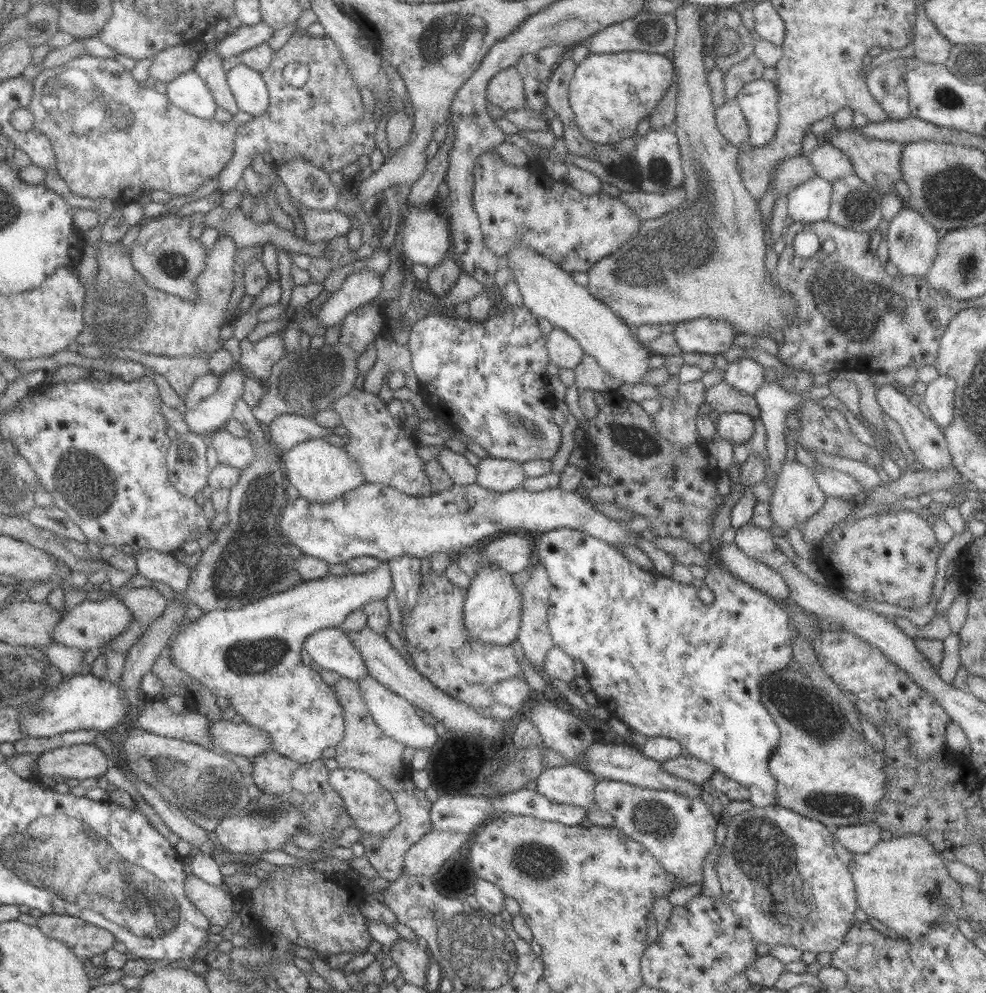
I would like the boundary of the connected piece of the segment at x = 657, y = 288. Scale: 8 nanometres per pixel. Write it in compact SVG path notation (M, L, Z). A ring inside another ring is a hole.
M683 2L672 14L676 24L676 38L671 62L674 66L674 81L677 82L675 118L672 124L679 145L679 160L684 175L684 183L680 188L685 191L685 200L664 216L641 221L635 236L586 270L588 283L585 287L593 298L600 300L601 304L611 309L628 325L657 326L670 322L711 318L732 324L738 334L745 333L761 338L767 335L764 326L782 330L786 320L793 319L797 301L787 290L778 288L778 283L772 275L765 278L763 260L766 235L763 233L757 200L745 190L736 170L739 152L737 146L729 144L716 127L716 108L712 105L711 89L708 86L701 55L704 47L703 8Z

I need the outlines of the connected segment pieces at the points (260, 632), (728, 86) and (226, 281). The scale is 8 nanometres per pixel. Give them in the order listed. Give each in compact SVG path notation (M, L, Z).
M382 561L379 568L373 571L349 576L326 575L303 581L289 590L245 604L241 608L203 612L168 642L169 659L175 667L196 678L215 696L226 698L243 722L264 730L270 738L271 751L299 764L313 762L325 748L339 744L343 738L344 720L332 687L320 677L320 673L301 663L299 653L303 642L312 632L339 626L349 612L360 609L366 602L384 600L391 590L391 573L387 561Z
M753 55L745 58L741 63L735 64L723 73L723 103L736 97L737 92L755 79L761 79L761 73L766 67Z
M218 233L209 254L206 254L204 270L194 282L194 302L187 299L175 298L158 288L151 288L146 280L132 267L128 247L121 241L108 243L98 240L96 243L96 260L98 272L94 276L94 288L84 284L87 292L83 302L82 323L89 332L93 333L93 340L98 342L101 358L112 358L115 350L134 350L135 354L153 354L157 356L183 357L189 355L207 355L227 348L219 339L219 322L225 317L226 304L233 288L233 264L236 246L233 239L225 233Z

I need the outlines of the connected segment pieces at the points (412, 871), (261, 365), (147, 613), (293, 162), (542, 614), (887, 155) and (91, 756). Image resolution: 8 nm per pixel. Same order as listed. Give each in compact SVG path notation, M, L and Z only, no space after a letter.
M438 830L426 832L403 855L403 874L431 877L448 859L451 859L453 852L459 850L468 835L469 833L453 834Z
M282 332L271 333L257 342L250 342L244 338L238 344L240 359L237 364L241 365L249 376L261 383L268 379L273 364L287 355L283 349Z
M121 586L112 588L109 594L110 597L115 597L122 602L142 630L157 618L168 604L168 600L153 587L124 588Z
M293 157L277 167L277 175L294 203L320 211L335 209L339 201L337 186L329 182L329 175L309 165L301 157Z
M541 564L530 566L530 577L519 590L521 599L521 624L517 633L517 641L532 668L542 674L545 653L553 648L548 620L547 605L549 580Z
M853 128L848 130L836 130L827 134L827 141L831 146L838 148L849 158L851 170L861 181L873 187L880 195L894 194L893 185L901 180L902 144L889 142L888 140L877 140L867 138L856 132Z
M75 744L71 746L59 747L48 751L43 751L32 766L36 768L36 776L61 776L64 779L76 779L78 782L84 778L96 778L106 772L109 763L105 753L97 748L95 745L89 744Z

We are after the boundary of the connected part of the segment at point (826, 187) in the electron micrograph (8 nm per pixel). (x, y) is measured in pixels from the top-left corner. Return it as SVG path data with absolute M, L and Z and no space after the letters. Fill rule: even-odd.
M813 177L788 192L788 217L795 222L815 223L828 218L832 186Z

